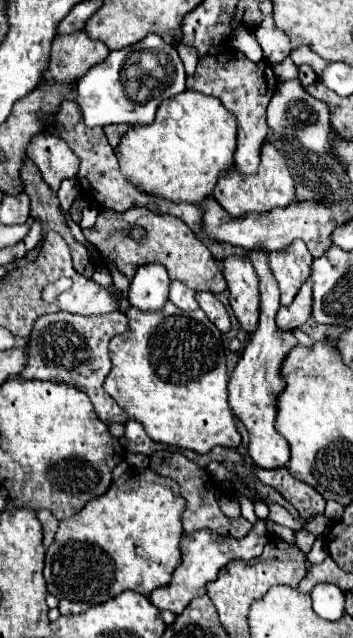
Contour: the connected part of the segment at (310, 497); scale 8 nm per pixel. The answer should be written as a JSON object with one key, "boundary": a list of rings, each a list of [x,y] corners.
{"boundary":[[[286,467],[282,469],[256,469],[256,475],[266,485],[272,485],[276,491],[280,491],[300,513],[302,519],[310,521],[314,515],[324,513],[324,497],[312,489],[310,485],[294,479]]]}

